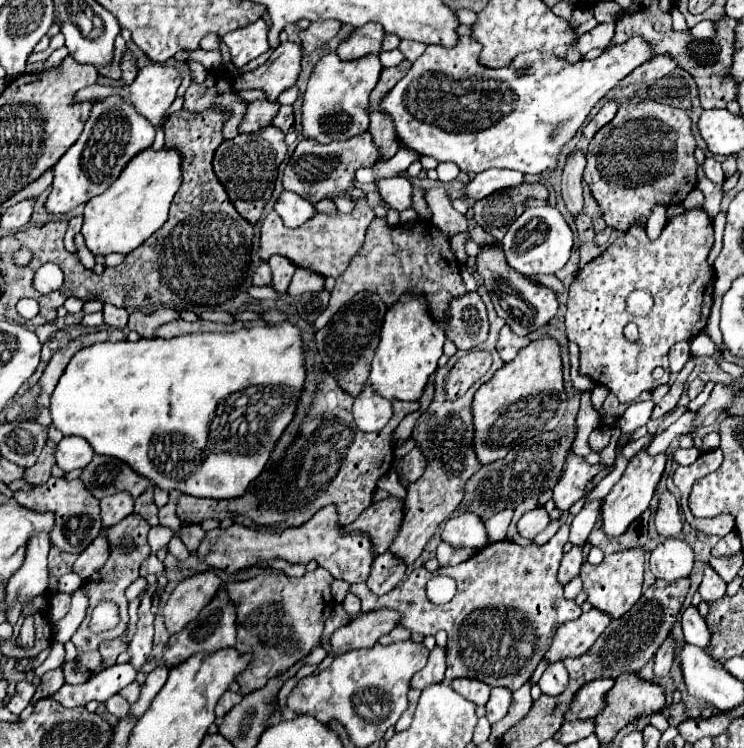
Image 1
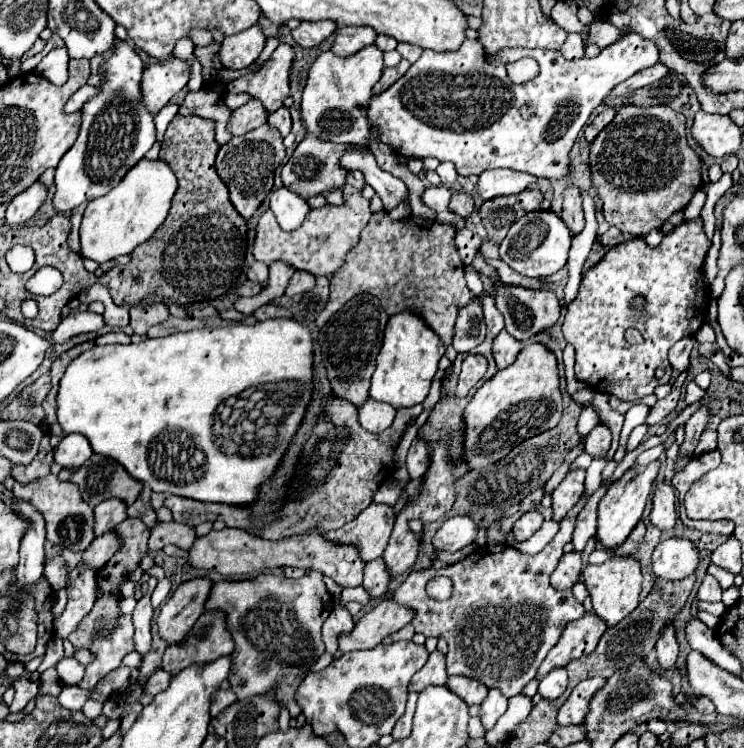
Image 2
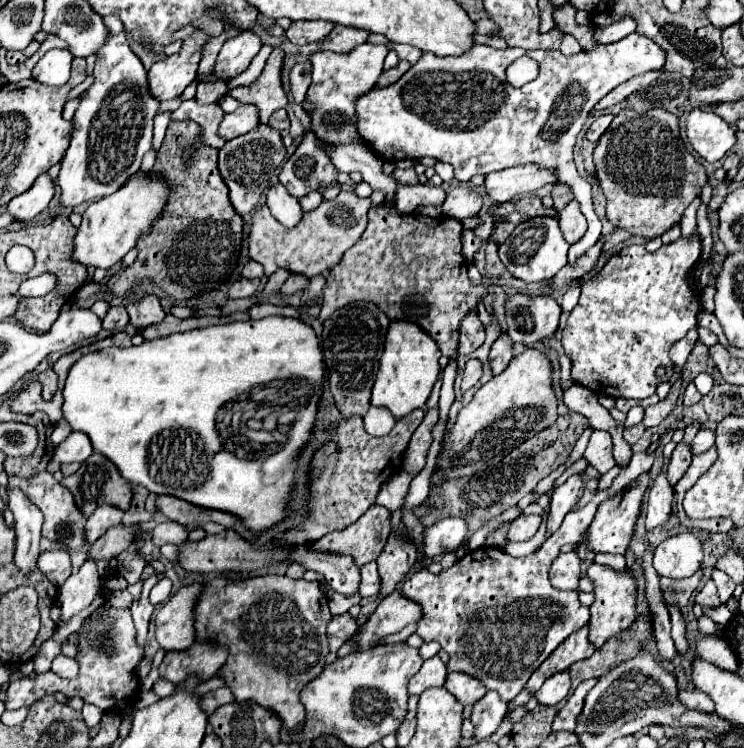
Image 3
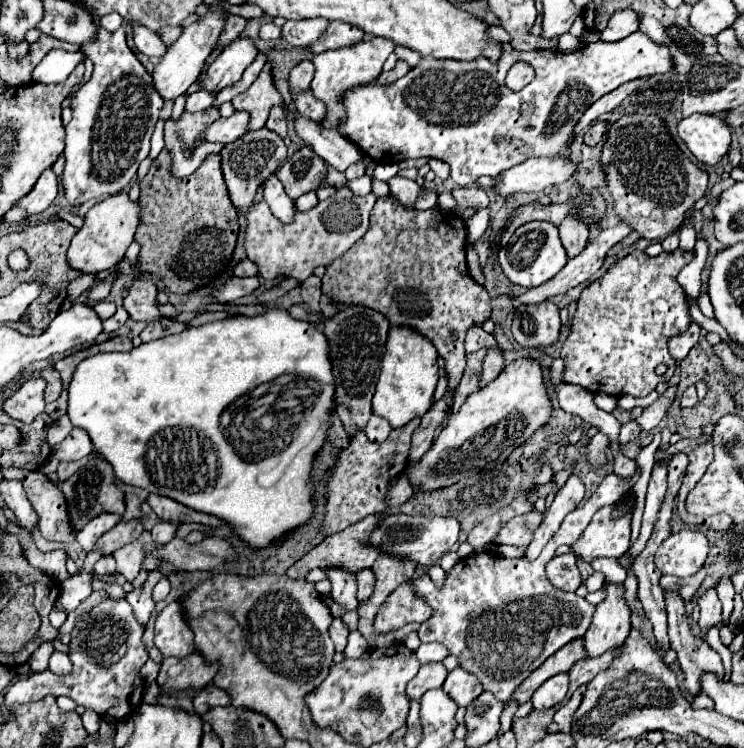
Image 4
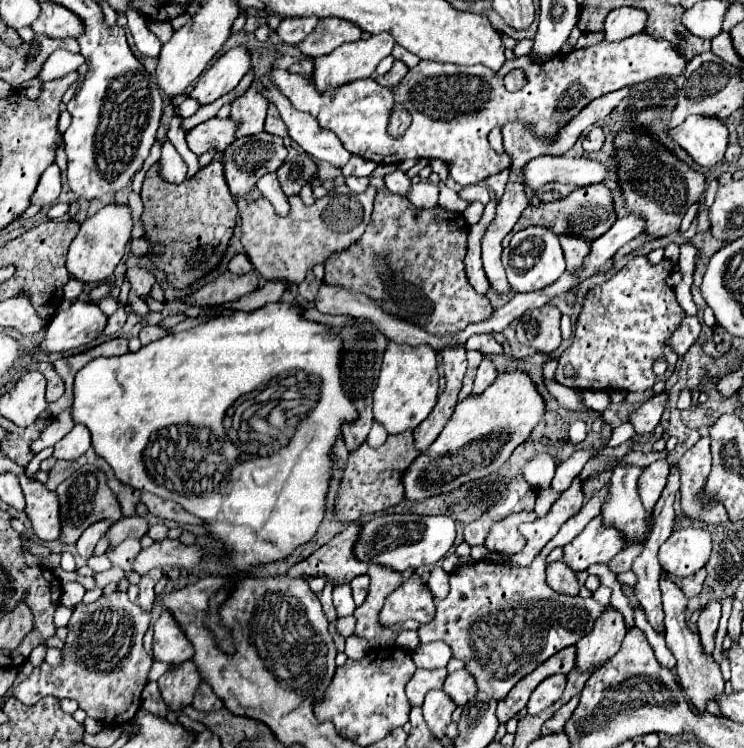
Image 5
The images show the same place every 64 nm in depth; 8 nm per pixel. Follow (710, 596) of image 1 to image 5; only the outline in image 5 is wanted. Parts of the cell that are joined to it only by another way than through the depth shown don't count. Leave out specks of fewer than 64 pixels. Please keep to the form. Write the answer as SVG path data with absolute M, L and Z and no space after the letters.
M708 604L708 608L700 612L698 634L700 634L700 642L706 654L712 654L714 650L714 634L718 628L718 620L720 620L720 604Z

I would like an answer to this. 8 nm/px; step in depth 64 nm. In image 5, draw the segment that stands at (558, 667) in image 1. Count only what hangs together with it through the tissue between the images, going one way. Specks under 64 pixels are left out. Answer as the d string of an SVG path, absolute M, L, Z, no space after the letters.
M552 674L548 676L530 696L530 702L526 706L528 714L534 716L534 714L540 714L544 708L552 706L564 692L564 686L566 686L566 676L564 674Z

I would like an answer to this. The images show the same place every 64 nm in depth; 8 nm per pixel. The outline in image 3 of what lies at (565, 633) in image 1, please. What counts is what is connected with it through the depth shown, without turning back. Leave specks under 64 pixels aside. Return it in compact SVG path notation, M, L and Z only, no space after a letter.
M586 626L584 630L568 636L568 640L564 640L564 644L560 644L560 648L556 648L556 652L552 652L552 656L548 656L548 660L544 660L544 664L530 676L524 690L534 694L544 684L546 678L550 678L556 672L568 670L570 664L590 658L592 654L594 654L594 648L592 648L592 644L588 644L588 626Z

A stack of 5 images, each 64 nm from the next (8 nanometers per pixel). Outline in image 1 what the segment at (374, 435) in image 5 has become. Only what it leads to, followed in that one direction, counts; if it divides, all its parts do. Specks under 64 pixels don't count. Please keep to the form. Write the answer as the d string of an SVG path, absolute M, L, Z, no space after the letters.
M366 384L362 396L354 400L354 420L364 432L378 432L392 418L392 404L376 394L372 394L372 386Z

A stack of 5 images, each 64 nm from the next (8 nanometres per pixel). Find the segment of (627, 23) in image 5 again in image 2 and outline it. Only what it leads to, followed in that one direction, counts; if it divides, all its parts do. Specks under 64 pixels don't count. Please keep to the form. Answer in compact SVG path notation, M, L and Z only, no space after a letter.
M596 20L590 24L588 42L594 42L596 46L606 48L612 42L616 42L618 38L622 38L626 32L630 32L630 28L616 28L612 24L604 24L604 20Z

